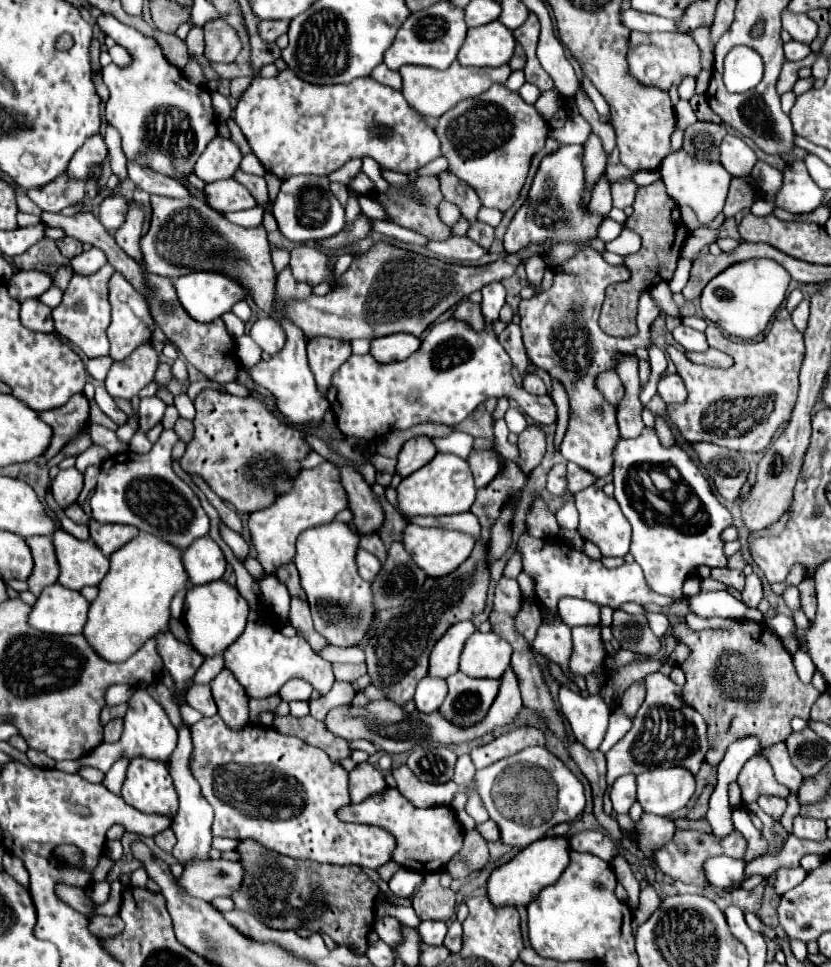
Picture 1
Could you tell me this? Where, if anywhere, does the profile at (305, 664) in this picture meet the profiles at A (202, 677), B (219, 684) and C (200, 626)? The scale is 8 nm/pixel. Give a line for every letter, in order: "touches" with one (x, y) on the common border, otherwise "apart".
A: touches (224, 660)
B: touches (237, 681)
C: touches (240, 634)

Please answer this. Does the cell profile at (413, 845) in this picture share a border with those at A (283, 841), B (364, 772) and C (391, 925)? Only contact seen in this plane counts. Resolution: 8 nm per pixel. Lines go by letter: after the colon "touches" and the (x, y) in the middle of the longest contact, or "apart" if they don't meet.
A: touches (368, 824)
B: touches (369, 797)
C: apart

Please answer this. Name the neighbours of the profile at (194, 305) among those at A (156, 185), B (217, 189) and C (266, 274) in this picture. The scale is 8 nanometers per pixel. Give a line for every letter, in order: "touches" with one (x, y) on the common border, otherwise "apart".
A: apart
B: apart
C: touches (219, 274)

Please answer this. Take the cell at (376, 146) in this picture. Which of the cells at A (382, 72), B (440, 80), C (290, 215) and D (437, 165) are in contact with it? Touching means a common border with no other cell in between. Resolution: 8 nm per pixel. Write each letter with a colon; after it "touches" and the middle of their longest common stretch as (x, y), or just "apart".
A: touches (384, 84)
B: touches (411, 107)
C: touches (304, 174)
D: touches (431, 160)

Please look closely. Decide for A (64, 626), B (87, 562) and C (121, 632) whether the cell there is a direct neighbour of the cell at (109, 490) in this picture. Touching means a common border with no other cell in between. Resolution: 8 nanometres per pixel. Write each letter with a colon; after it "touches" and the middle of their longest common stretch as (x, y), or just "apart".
A: apart
B: apart
C: touches (162, 539)

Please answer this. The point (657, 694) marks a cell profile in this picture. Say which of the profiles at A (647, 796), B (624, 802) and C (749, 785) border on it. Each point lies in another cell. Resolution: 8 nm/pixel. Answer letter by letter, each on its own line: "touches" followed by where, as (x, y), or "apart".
A: touches (668, 767)
B: touches (623, 775)
C: apart

